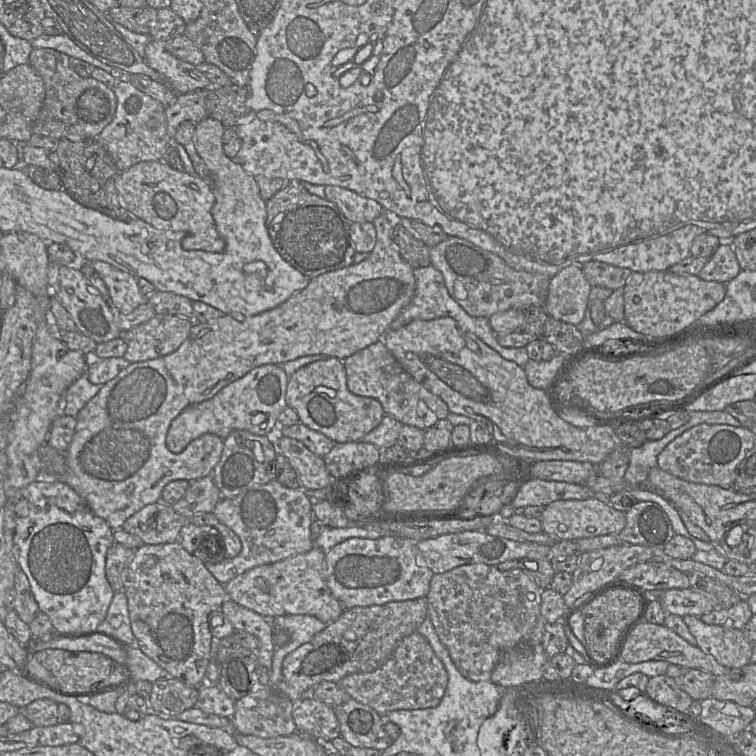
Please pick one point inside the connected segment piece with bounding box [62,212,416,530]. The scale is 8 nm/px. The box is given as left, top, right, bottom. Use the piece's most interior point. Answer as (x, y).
(118, 462)

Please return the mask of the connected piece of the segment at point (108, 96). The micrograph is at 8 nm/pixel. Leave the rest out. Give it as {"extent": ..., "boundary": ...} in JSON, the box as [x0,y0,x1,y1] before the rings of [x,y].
{"extent":[28,48,117,140],"boundary":[[[37,48],[32,50],[28,63],[41,77],[45,87],[44,101],[34,123],[33,134],[70,140],[97,138],[113,120],[117,107],[114,90],[92,76],[78,75],[70,65],[70,56],[52,48]]]}

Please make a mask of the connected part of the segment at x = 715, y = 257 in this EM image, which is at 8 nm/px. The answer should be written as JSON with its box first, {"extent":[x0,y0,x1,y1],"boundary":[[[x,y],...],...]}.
{"extent":[698,240,741,283],"boundary":[[[721,240],[721,244],[711,255],[698,276],[706,281],[727,283],[741,271],[732,247],[732,240]]]}

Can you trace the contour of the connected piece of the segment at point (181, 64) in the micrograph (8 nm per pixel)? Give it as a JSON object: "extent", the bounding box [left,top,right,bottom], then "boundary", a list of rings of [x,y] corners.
{"extent":[144,39,212,94],"boundary":[[[151,39],[145,47],[144,59],[164,77],[170,88],[177,94],[185,94],[212,87],[211,81],[196,66],[169,53],[165,42]]]}

